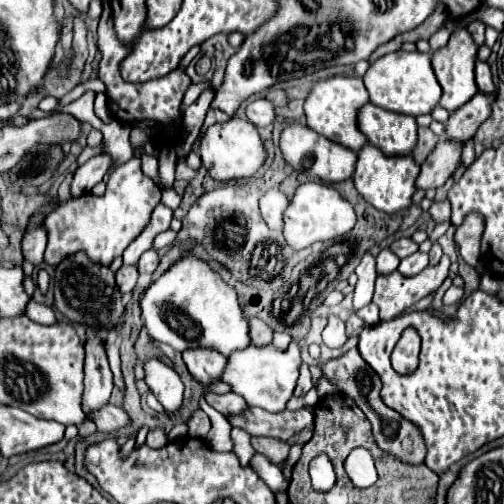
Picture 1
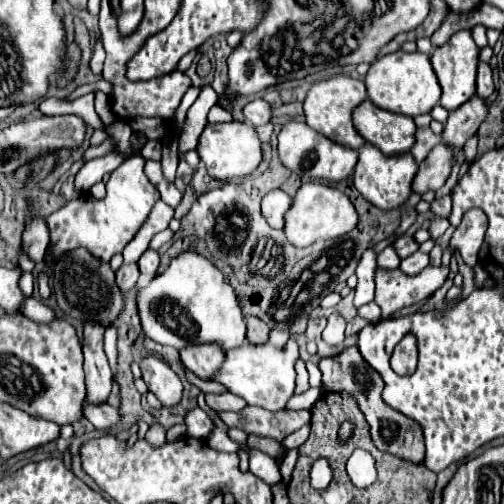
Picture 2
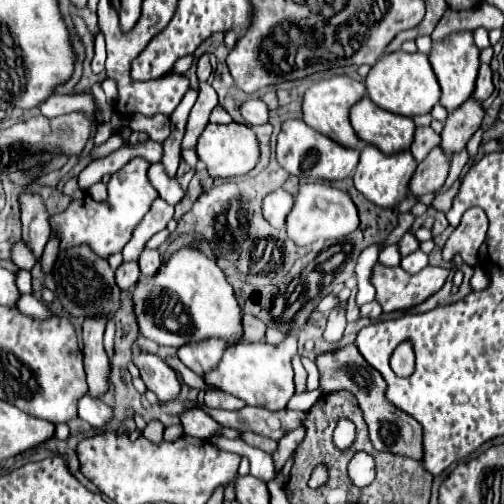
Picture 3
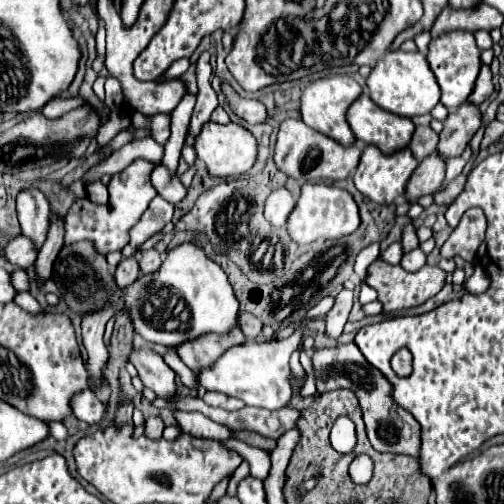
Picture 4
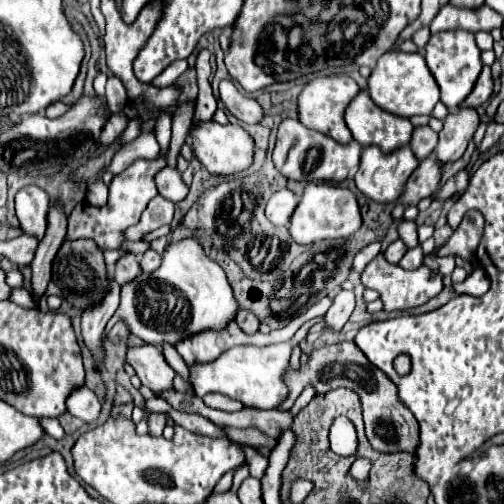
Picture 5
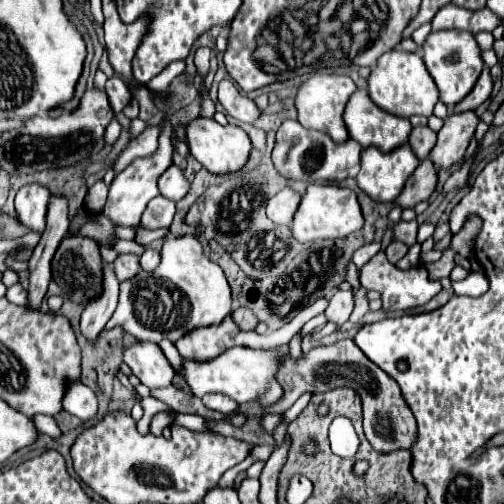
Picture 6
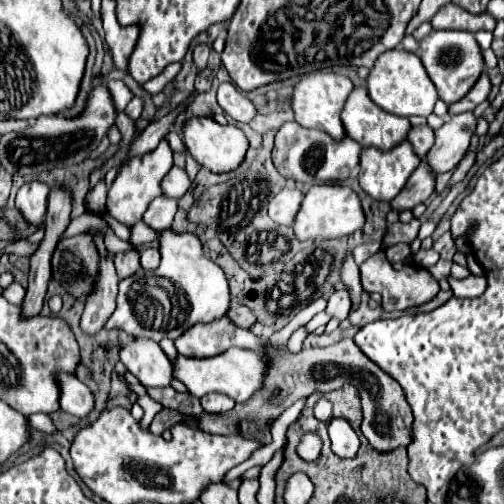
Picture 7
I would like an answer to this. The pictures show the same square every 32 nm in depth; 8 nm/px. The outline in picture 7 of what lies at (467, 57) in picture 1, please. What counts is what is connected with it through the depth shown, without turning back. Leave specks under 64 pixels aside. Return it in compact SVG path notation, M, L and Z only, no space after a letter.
M432 30L422 42L420 42L420 60L424 70L428 72L430 80L434 82L438 96L446 102L458 102L466 96L466 92L476 84L484 70L482 50L476 44L476 38L472 32L456 32L456 30Z

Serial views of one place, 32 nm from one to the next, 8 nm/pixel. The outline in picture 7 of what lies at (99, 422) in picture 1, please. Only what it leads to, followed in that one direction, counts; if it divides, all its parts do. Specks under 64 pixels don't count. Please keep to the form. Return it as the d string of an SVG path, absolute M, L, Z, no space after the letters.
M56 372L56 382L60 388L60 408L84 418L92 410L92 392L88 386L84 386L74 374L68 372Z

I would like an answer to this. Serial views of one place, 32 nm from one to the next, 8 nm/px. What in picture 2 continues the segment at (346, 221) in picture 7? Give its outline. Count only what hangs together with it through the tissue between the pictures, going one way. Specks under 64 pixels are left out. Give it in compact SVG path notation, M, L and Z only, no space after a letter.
M306 182L298 188L292 208L286 212L286 238L296 248L304 248L304 246L314 244L316 240L340 238L340 236L352 232L356 228L356 224L358 224L356 208L344 192L340 192L338 188L320 184L320 182Z

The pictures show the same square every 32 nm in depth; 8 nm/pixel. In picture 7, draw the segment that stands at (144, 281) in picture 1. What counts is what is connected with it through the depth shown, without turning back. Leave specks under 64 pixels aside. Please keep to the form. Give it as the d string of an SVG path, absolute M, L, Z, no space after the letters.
M144 248L142 250L142 268L144 270L156 270L158 264L160 264L158 248Z

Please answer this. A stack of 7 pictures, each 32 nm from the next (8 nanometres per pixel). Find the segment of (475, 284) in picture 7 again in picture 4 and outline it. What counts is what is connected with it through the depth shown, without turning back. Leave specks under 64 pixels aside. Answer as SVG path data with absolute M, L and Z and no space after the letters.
M476 266L474 274L472 274L464 284L454 286L454 290L456 290L456 292L466 290L466 292L470 292L470 294L482 294L482 292L488 290L488 286L490 286L490 280L488 280L484 268L482 268L482 266Z

